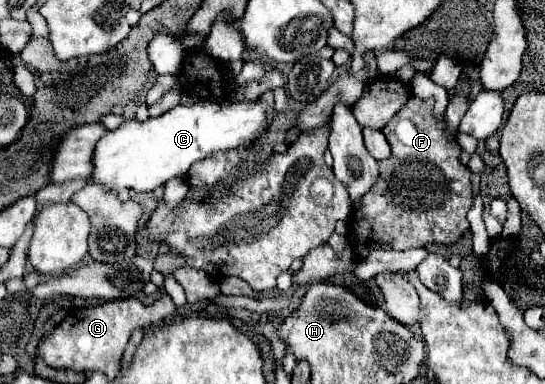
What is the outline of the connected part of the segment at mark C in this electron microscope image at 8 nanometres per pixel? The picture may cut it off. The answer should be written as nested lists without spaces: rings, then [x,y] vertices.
[[[200,100],[192,106],[178,104],[172,110],[164,112],[162,116],[148,118],[144,122],[138,122],[134,118],[124,118],[124,122],[116,128],[106,132],[94,148],[92,156],[92,176],[90,182],[98,182],[104,186],[106,192],[120,192],[124,188],[138,190],[138,192],[150,192],[156,186],[164,186],[168,180],[184,176],[186,170],[210,156],[216,154],[218,150],[234,150],[240,146],[246,146],[254,142],[260,134],[258,130],[266,130],[266,110],[268,106],[262,102],[212,102],[212,100]]]

